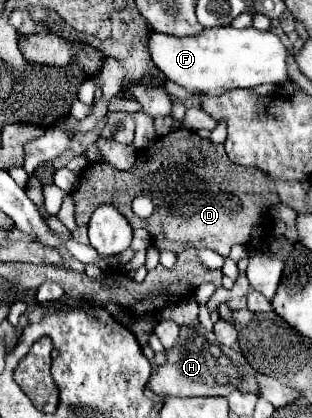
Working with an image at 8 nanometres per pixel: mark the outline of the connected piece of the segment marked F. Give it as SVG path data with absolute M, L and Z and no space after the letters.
M215 26L203 28L201 34L189 38L177 38L171 34L149 32L149 52L155 66L165 74L167 80L187 88L191 94L223 94L233 88L255 88L259 84L279 84L289 78L287 74L287 56L289 50L281 44L279 36L269 32L259 32L255 28L237 30L233 26Z

